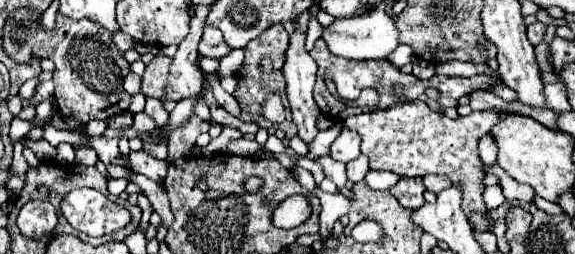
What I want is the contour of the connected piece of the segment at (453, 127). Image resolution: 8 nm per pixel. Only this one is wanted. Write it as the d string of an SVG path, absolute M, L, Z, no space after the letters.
M398 102L386 110L364 112L344 120L344 126L356 130L362 138L362 154L370 158L372 170L388 170L400 178L426 176L426 174L446 174L452 184L462 184L462 210L472 214L472 210L486 210L482 200L482 162L478 156L478 138L490 132L502 118L502 114L512 114L510 110L484 110L472 112L458 120L450 120L444 114L432 112L426 102Z

